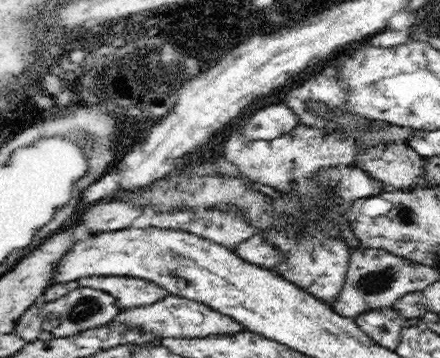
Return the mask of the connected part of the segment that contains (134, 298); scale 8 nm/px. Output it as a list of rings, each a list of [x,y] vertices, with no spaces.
[[[99,276],[77,279],[76,285],[97,289],[112,294],[122,310],[151,306],[169,293],[157,283],[142,279],[121,276]]]

